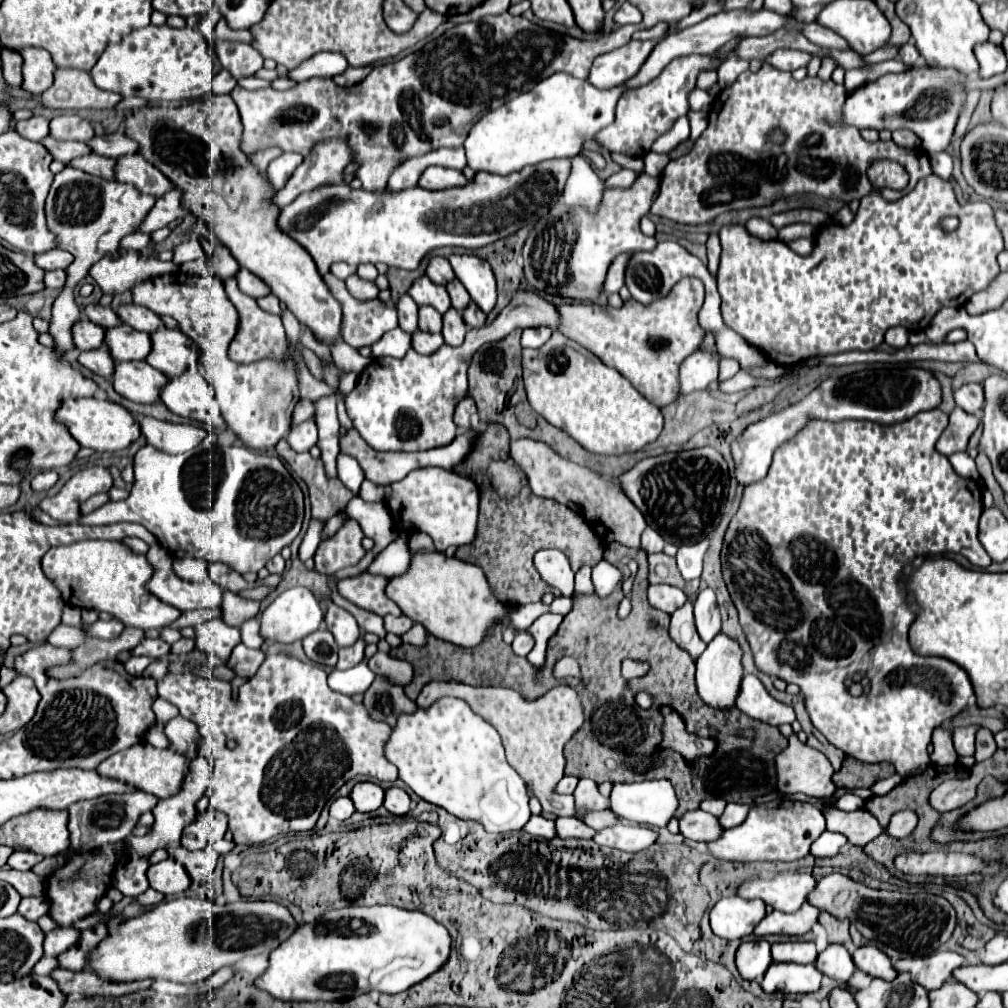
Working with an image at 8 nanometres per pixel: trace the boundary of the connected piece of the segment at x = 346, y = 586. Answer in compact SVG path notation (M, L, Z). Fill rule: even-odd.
M362 573L356 577L346 577L338 581L338 591L352 603L356 603L362 609L368 609L378 615L388 615L388 613L402 613L400 607L386 595L386 585L388 577L384 575L372 575L372 573Z

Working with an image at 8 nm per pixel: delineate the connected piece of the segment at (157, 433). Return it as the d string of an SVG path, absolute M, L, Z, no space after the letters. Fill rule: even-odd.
M138 417L138 421L148 443L164 453L190 451L196 445L200 445L202 439L206 437L206 431L194 425L184 425L184 423L176 425L176 423L158 421L154 417Z

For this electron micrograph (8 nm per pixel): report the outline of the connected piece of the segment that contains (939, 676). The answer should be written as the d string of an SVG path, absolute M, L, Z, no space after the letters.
M930 409L914 415L908 421L882 425L870 421L838 421L824 423L812 421L798 433L798 437L790 439L774 453L774 461L770 465L768 475L754 483L746 485L742 503L730 527L726 531L724 547L722 547L722 573L732 595L732 601L740 613L740 623L746 629L746 637L754 651L756 667L768 675L776 675L786 683L796 683L804 695L806 711L814 723L814 727L840 751L850 757L856 757L864 763L882 763L888 761L896 767L896 771L906 779L914 773L922 773L928 763L928 745L932 739L932 731L942 725L942 721L956 717L968 705L974 695L970 677L964 669L948 659L928 659L918 657L908 643L908 627L914 623L916 613L910 609L906 601L906 593L900 587L900 573L906 565L912 565L916 555L942 555L952 552L963 555L976 568L985 569L992 563L990 555L978 541L978 519L982 515L982 488L972 479L962 479L952 469L946 455L940 455L934 449L934 443L942 435L948 425L948 415L940 409Z

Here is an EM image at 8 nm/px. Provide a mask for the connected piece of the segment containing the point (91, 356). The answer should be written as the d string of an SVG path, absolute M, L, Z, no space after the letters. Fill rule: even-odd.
M108 347L80 353L78 361L80 361L86 369L90 369L92 373L96 373L96 375L100 375L100 377L106 377L106 379L112 379L112 377L114 377L116 363L114 363L114 359L112 359Z

